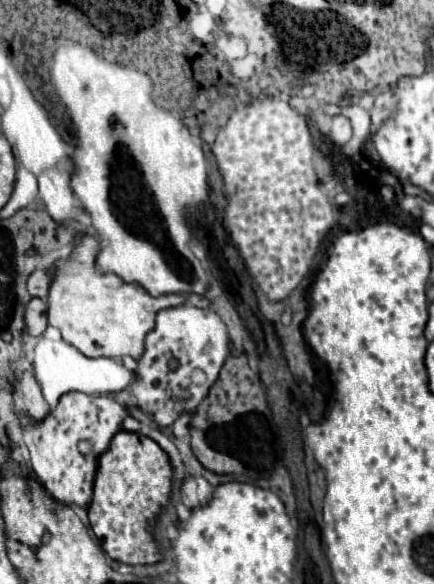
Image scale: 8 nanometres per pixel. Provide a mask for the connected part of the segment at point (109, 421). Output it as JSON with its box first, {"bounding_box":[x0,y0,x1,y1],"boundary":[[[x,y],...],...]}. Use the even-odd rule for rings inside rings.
{"bounding_box":[23,392,129,510],"boundary":[[[69,392],[65,394],[57,408],[41,422],[29,422],[29,428],[23,430],[23,440],[31,452],[31,466],[33,472],[37,474],[41,486],[45,488],[45,492],[59,504],[65,506],[79,506],[83,510],[89,508],[91,498],[93,498],[93,482],[95,482],[95,474],[97,474],[97,460],[103,452],[107,452],[113,436],[121,430],[121,424],[125,420],[125,416],[129,416],[127,406],[121,404],[119,400],[111,398],[111,396],[91,396],[91,394],[83,394],[83,392]],[[81,440],[89,440],[93,444],[89,454],[81,454],[79,452],[79,442]]]}

